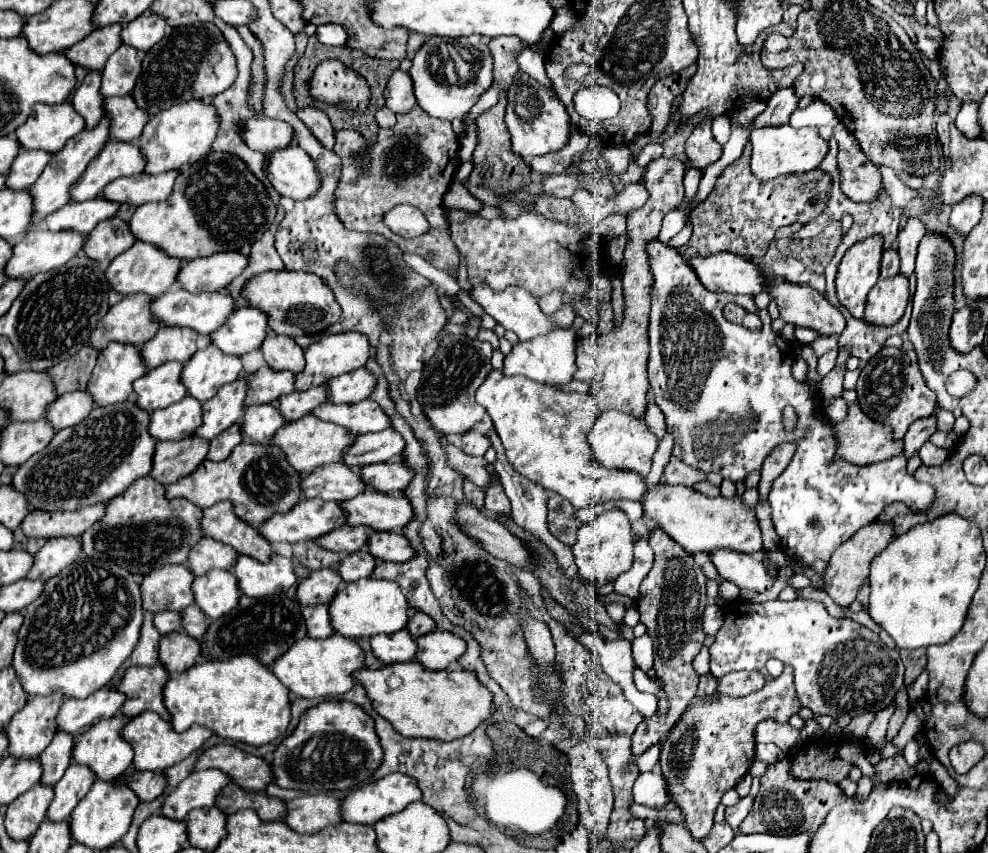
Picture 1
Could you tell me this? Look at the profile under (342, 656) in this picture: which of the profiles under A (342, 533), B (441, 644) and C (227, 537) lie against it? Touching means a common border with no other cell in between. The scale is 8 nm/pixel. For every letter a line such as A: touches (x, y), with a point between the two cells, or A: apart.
A: apart
B: apart
C: apart

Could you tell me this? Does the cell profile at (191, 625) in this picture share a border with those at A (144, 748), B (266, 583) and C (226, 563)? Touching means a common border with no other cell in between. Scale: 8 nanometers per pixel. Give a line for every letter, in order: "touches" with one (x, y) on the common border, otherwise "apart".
A: apart
B: apart
C: apart

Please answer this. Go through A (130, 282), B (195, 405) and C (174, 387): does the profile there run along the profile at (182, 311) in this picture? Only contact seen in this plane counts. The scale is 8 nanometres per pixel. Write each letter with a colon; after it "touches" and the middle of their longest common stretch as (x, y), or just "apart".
A: touches (165, 292)
B: apart
C: apart

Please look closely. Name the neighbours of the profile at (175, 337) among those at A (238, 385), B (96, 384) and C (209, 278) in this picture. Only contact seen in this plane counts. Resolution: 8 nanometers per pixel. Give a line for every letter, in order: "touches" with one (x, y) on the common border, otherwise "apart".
A: apart
B: touches (143, 359)
C: apart

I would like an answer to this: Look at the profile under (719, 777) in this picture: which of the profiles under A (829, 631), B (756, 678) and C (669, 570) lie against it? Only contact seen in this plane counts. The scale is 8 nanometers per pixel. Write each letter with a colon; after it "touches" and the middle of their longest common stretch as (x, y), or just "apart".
A: touches (793, 683)
B: touches (742, 695)
C: touches (681, 716)

